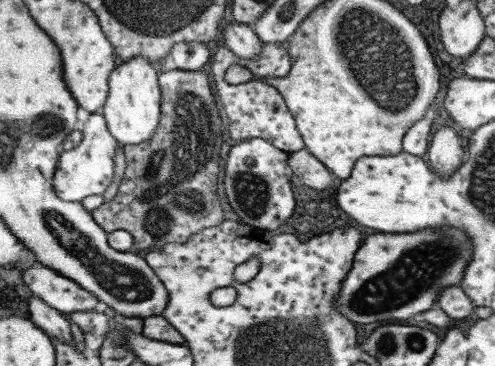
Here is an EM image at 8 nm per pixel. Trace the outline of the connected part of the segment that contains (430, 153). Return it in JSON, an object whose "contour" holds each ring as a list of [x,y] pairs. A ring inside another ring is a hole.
{"contour":[[[441,127],[435,133],[426,148],[429,166],[439,179],[447,179],[453,175],[463,160],[463,148],[451,127]]]}

